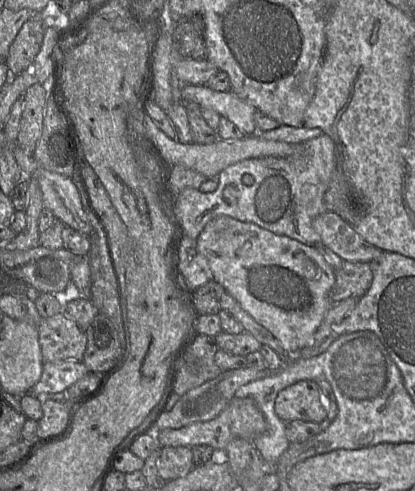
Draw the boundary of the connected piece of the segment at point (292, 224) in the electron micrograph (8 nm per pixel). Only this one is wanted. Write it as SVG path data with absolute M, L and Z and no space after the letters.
M287 125L264 131L260 137L301 145L290 156L251 158L228 166L217 175L218 187L213 192L202 193L198 189L187 188L173 196L175 218L182 224L185 237L196 239L209 221L227 215L307 245L321 244L320 235L312 227L312 220L327 212L324 195L335 169L332 139L318 128Z

